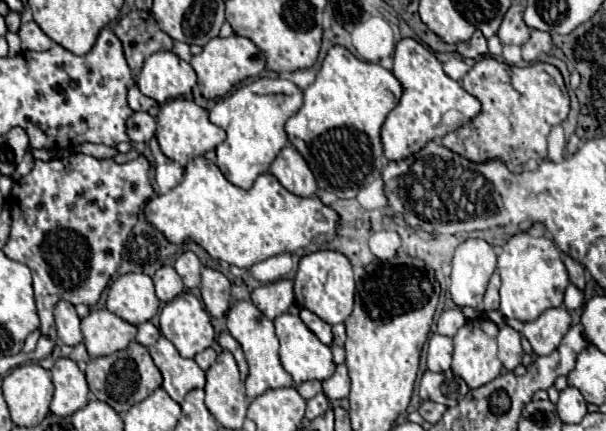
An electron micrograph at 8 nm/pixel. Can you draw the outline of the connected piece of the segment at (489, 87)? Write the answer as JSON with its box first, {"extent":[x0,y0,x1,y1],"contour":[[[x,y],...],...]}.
{"extent":[442,58,570,166],"contour":[[[480,58],[472,66],[472,70],[464,76],[462,88],[482,102],[482,110],[470,124],[446,134],[442,138],[442,144],[448,150],[452,150],[454,154],[458,154],[470,162],[476,162],[476,164],[484,164],[494,158],[500,158],[506,164],[514,164],[514,166],[526,164],[528,160],[544,160],[546,158],[546,138],[548,138],[550,130],[554,126],[558,126],[560,122],[564,122],[570,112],[568,96],[564,96],[560,92],[558,84],[552,80],[550,74],[546,74],[542,70],[540,64],[518,68],[518,66],[508,66],[504,62],[498,62],[494,58]]]}

